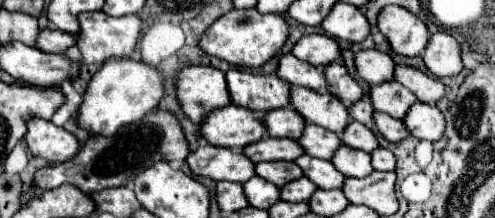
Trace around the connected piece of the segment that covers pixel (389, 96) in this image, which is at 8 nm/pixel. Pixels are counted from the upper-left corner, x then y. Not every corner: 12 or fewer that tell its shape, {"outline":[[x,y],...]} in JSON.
{"outline":[[403,84],[371,88],[377,112],[401,120],[417,98]]}

